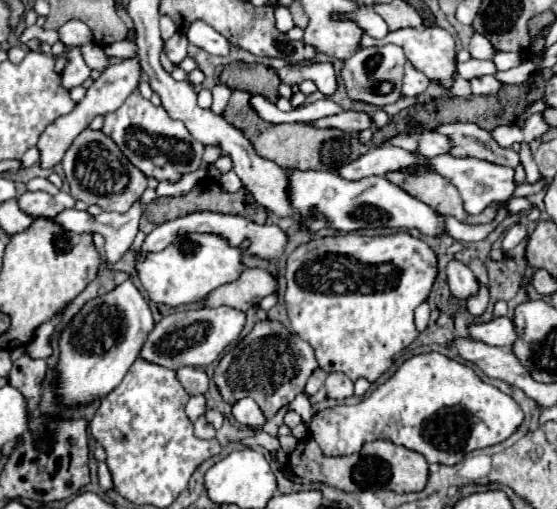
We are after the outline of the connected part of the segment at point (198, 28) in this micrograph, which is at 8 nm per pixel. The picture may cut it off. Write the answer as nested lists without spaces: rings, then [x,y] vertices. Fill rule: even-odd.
[[[192,22],[192,26],[186,30],[186,38],[190,44],[214,56],[226,56],[230,50],[230,42],[204,22]]]

